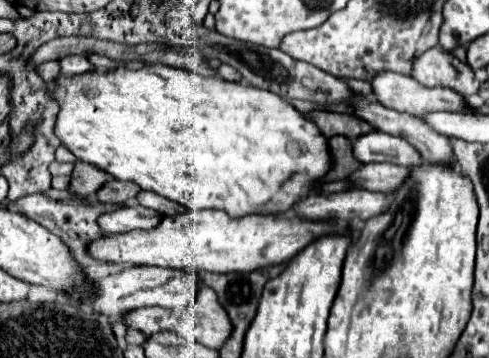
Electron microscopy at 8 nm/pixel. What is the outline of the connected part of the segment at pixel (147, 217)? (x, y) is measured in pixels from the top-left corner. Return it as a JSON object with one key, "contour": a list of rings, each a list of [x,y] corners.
{"contour":[[[137,204],[137,206],[119,208],[113,212],[103,212],[97,218],[97,224],[103,234],[121,234],[121,232],[129,232],[135,228],[149,230],[149,228],[157,226],[157,220],[161,220],[159,212]]]}

